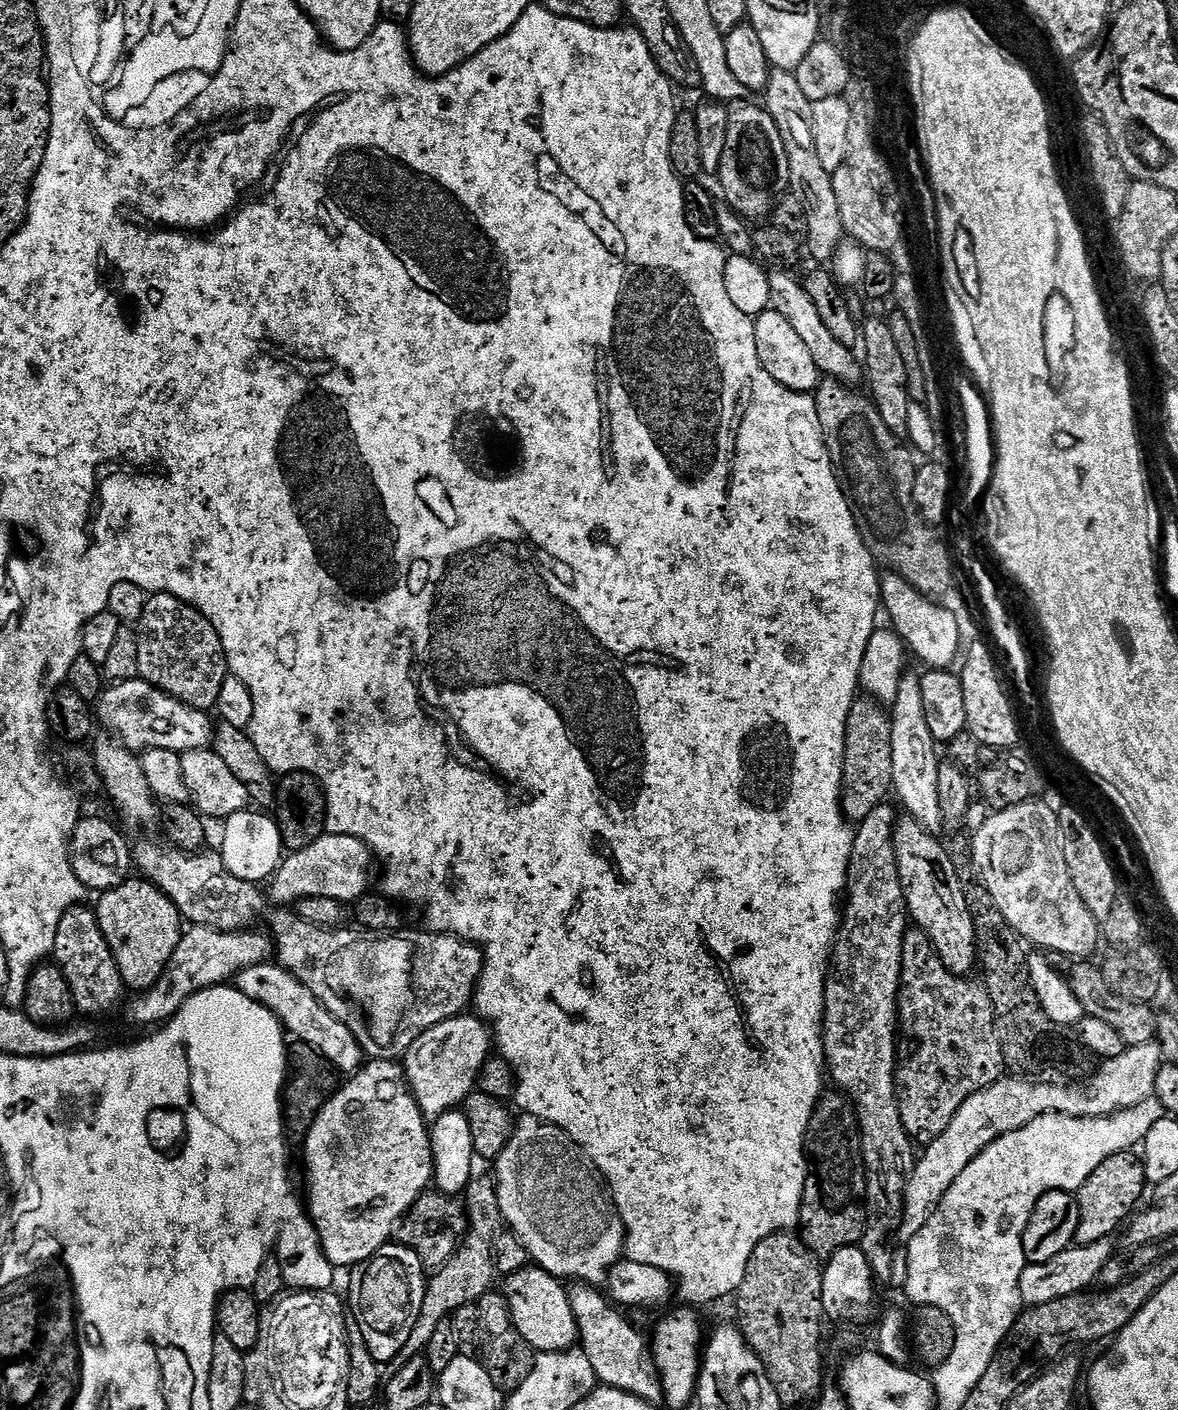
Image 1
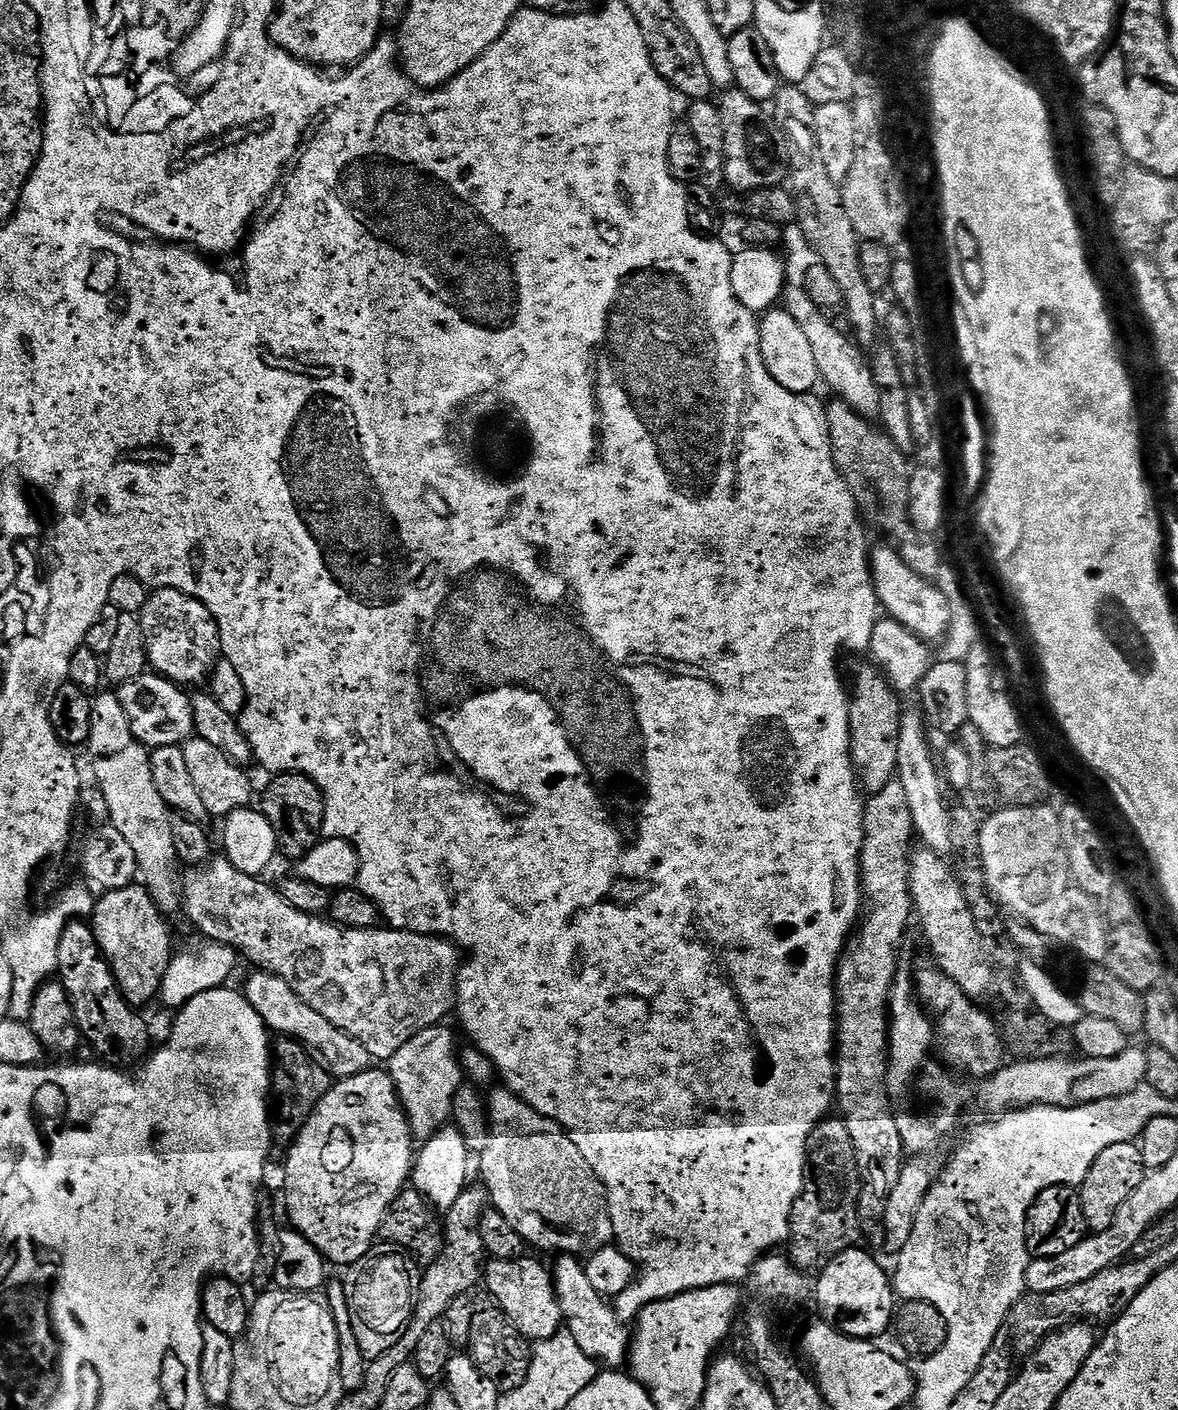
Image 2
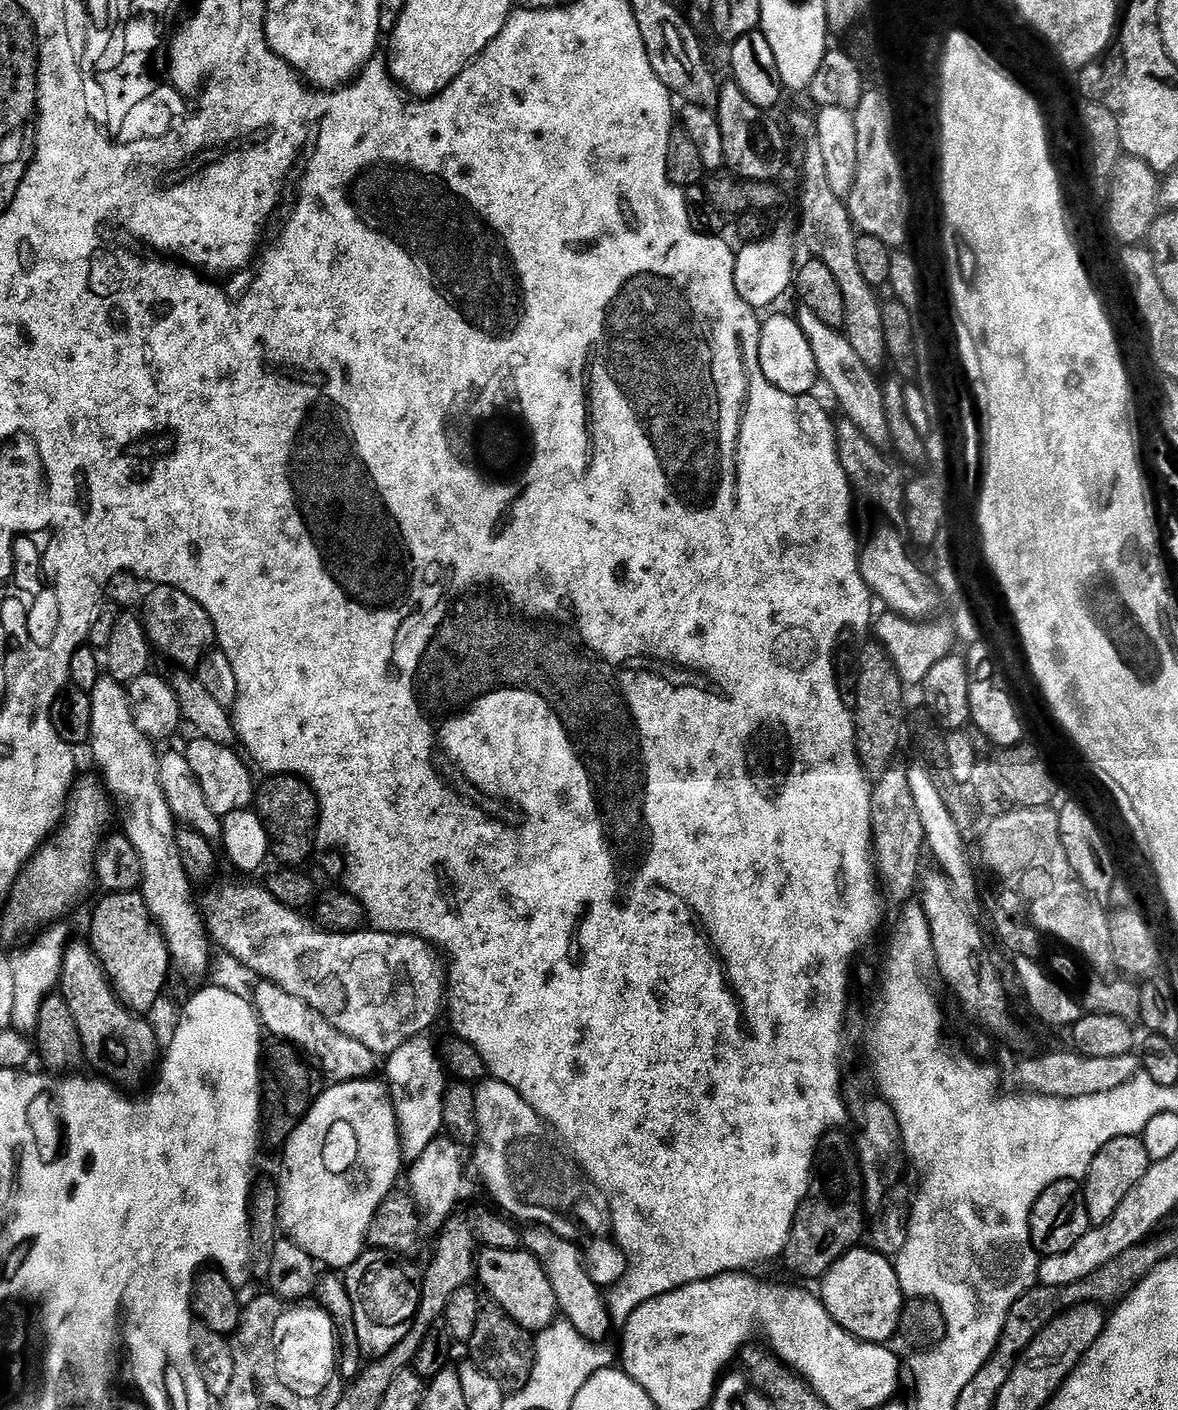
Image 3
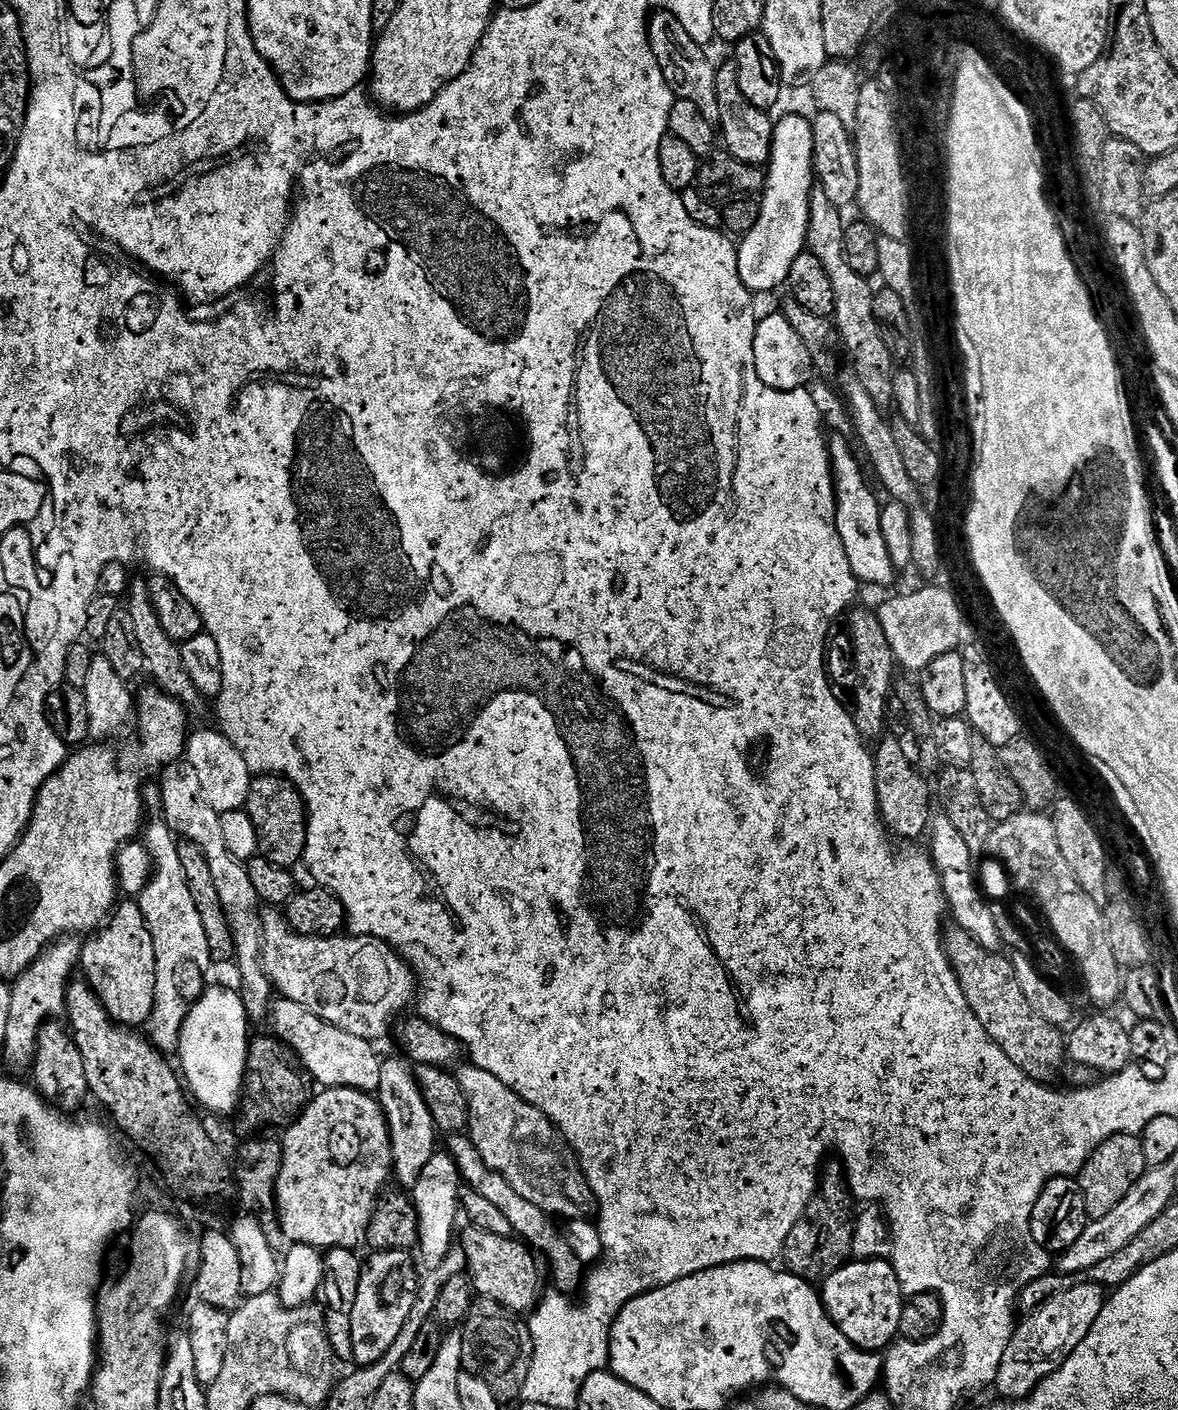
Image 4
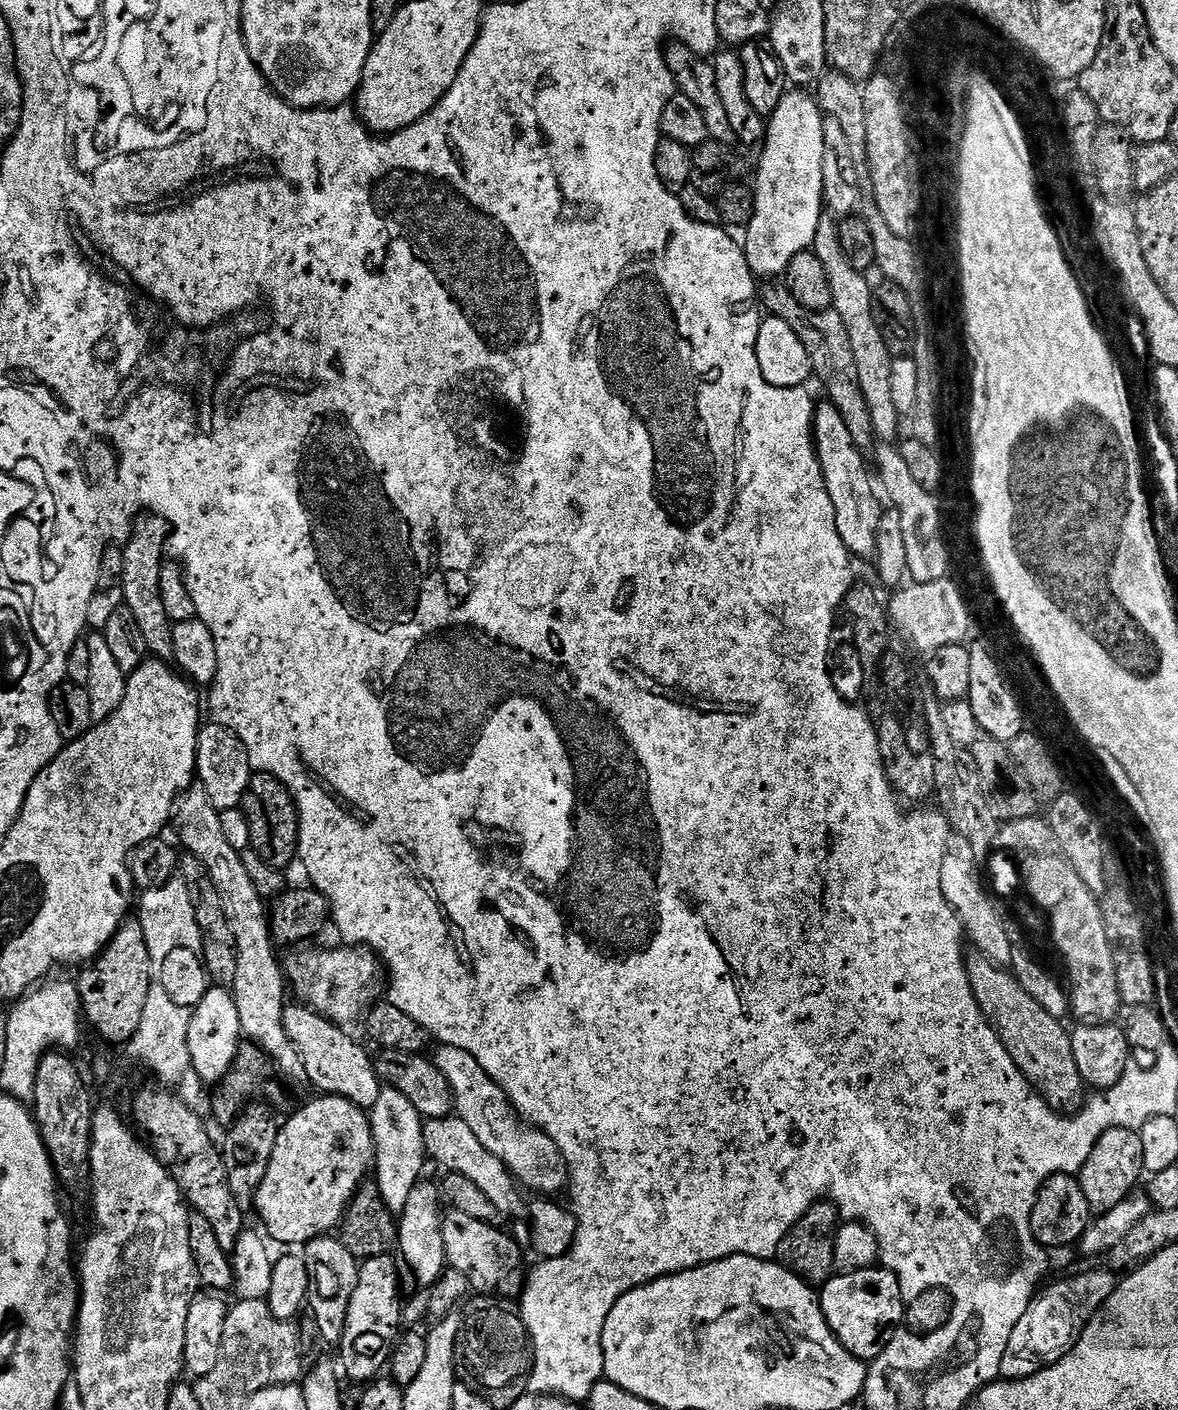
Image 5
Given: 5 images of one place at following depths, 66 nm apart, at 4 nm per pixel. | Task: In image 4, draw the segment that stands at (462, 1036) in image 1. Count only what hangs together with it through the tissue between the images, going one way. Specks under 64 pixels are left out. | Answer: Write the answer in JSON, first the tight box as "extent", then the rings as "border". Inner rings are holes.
{"extent":[378,1058,438,1190],"border":[[[401,1058],[401,1060],[385,1059],[383,1066],[378,1099],[380,1109],[384,1111],[388,1123],[394,1180],[401,1184],[399,1185],[401,1189],[411,1190],[418,1182],[426,1164],[430,1162],[430,1158],[438,1152],[436,1146],[438,1129],[432,1112],[428,1109],[424,1091],[416,1080],[413,1065],[407,1059]]]}

